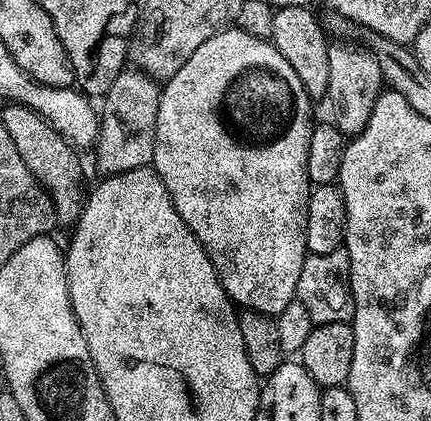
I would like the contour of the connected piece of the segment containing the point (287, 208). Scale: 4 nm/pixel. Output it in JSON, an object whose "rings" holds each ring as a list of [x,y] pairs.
{"rings":[[[237,28],[221,30],[216,36],[204,40],[192,56],[173,74],[165,79],[161,87],[160,108],[156,116],[156,148],[154,149],[154,161],[152,169],[160,176],[164,188],[170,193],[172,204],[176,212],[188,224],[188,228],[200,240],[200,244],[208,252],[212,264],[218,273],[218,279],[226,290],[226,295],[231,302],[237,304],[243,311],[255,314],[269,314],[279,316],[289,308],[290,302],[296,298],[296,284],[300,280],[300,268],[304,268],[304,260],[307,256],[306,249],[306,213],[308,212],[308,196],[311,192],[310,177],[308,176],[308,140],[312,129],[310,122],[310,105],[312,99],[304,92],[304,84],[292,72],[288,60],[280,56],[280,52],[274,47],[274,43],[256,36],[248,36],[248,32]]]}

